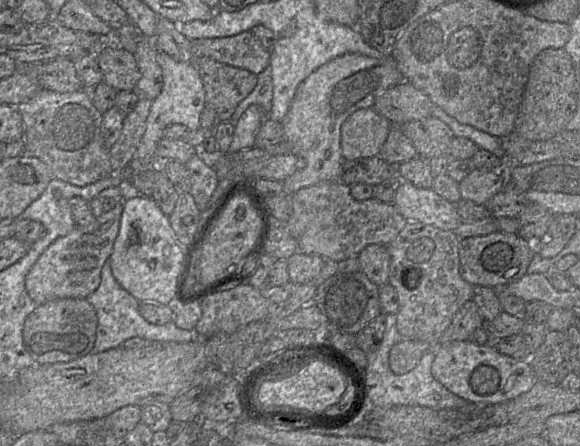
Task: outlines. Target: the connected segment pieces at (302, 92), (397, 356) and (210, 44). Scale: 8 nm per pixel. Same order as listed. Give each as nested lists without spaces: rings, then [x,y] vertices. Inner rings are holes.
[[[346,53],[338,56],[312,72],[297,87],[290,109],[281,121],[285,142],[291,147],[291,153],[304,160],[304,167],[283,181],[286,195],[324,181],[338,181],[342,172],[343,156],[341,148],[341,126],[355,111],[373,108],[376,99],[387,89],[404,81],[394,60],[388,55],[371,58],[359,53]]]
[[[401,339],[389,353],[389,367],[394,374],[402,375],[411,371],[431,345],[410,339]]]
[[[252,31],[235,36],[191,40],[195,58],[205,56],[256,75],[270,64],[271,53],[262,45]]]

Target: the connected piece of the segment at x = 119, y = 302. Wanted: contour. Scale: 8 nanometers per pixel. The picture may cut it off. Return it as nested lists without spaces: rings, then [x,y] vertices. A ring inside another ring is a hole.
[[[108,259],[101,270],[99,287],[85,299],[94,307],[98,317],[97,337],[92,353],[101,353],[120,347],[130,338],[140,337],[151,342],[193,342],[200,338],[195,329],[183,330],[171,320],[164,325],[155,325],[147,322],[139,313],[140,302],[124,290],[112,274]]]

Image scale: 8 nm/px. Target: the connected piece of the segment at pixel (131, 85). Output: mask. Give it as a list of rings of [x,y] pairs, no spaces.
[[[104,45],[95,58],[105,84],[117,91],[135,89],[141,73],[130,48]]]

